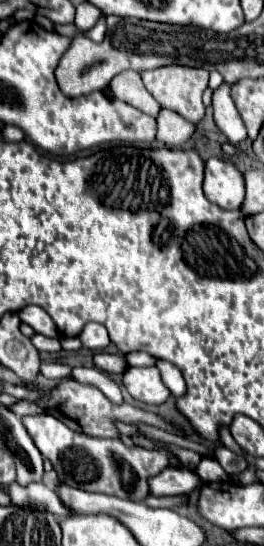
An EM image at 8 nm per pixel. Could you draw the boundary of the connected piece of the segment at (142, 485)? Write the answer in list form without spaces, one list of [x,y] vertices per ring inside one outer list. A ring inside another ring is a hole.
[[[53,414],[23,416],[21,420],[41,454],[51,460],[53,468],[59,474],[59,480],[87,492],[101,492],[141,502],[149,496],[149,478],[165,470],[169,466],[169,460],[175,458],[175,454],[165,446],[159,446],[157,450],[147,450],[141,446],[125,446],[119,438],[93,438],[73,432]]]

